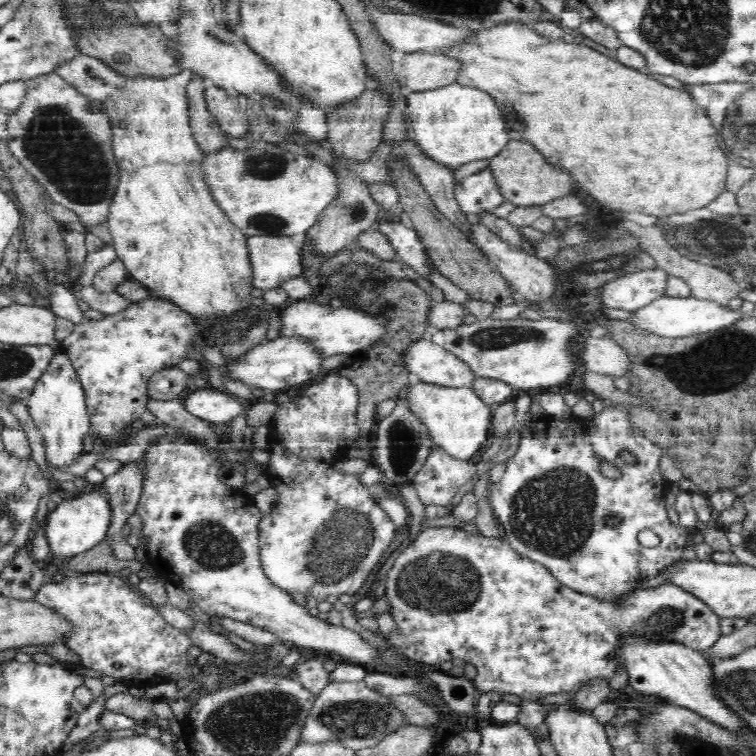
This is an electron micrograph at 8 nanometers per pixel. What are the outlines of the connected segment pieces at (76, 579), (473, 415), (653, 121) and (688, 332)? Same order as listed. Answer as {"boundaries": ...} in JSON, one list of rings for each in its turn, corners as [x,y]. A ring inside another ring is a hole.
{"boundaries":[[[[104,572],[68,574],[62,582],[43,584],[35,600],[58,609],[76,623],[74,636],[63,642],[81,656],[82,666],[113,676],[116,682],[125,686],[145,688],[172,681],[179,669],[196,662],[178,657],[192,644],[185,632],[166,622],[149,599],[136,593],[120,575]]],[[[421,382],[410,387],[407,399],[414,414],[429,428],[433,442],[437,442],[452,457],[462,460],[474,460],[476,456],[482,453],[483,448],[490,441],[492,436],[492,409],[494,409],[494,406],[482,400],[482,397],[478,396],[473,387],[450,388],[430,384],[429,382]]],[[[502,20],[502,24],[494,24],[494,26],[490,26],[490,28],[482,28],[482,30],[476,30],[474,34],[472,34],[472,38],[468,40],[468,42],[462,42],[462,44],[456,44],[456,46],[448,46],[447,50],[440,51],[440,55],[444,55],[444,57],[448,57],[448,59],[452,59],[458,62],[458,76],[456,76],[456,81],[454,84],[458,84],[463,88],[474,88],[480,92],[484,92],[486,95],[490,96],[500,113],[502,114],[503,120],[505,121],[506,130],[508,131],[508,136],[511,141],[516,142],[527,142],[527,144],[531,144],[531,146],[546,160],[547,164],[556,167],[557,169],[564,169],[570,173],[570,176],[574,178],[576,188],[580,188],[580,190],[584,190],[584,192],[588,192],[594,200],[598,200],[603,206],[608,206],[608,208],[612,208],[612,210],[622,210],[625,213],[634,213],[644,212],[645,215],[652,214],[655,218],[658,217],[666,217],[676,213],[685,213],[688,210],[702,208],[705,205],[708,205],[712,200],[714,200],[721,192],[723,192],[725,188],[725,178],[726,178],[726,165],[730,164],[730,161],[727,159],[723,151],[720,149],[720,146],[717,142],[717,132],[713,128],[713,125],[710,124],[710,120],[708,116],[706,116],[705,109],[702,108],[700,104],[697,104],[696,100],[686,91],[679,91],[674,88],[670,88],[666,84],[662,84],[662,82],[658,82],[658,80],[654,80],[652,74],[645,72],[641,69],[630,68],[621,62],[618,62],[615,58],[608,57],[598,50],[590,48],[590,46],[586,46],[584,44],[576,44],[565,42],[563,38],[552,40],[552,38],[546,38],[542,34],[538,34],[535,29],[530,28],[530,26],[522,23],[518,20]]],[[[666,295],[634,313],[635,316],[630,318],[632,323],[647,328],[654,334],[674,336],[674,338],[684,338],[684,336],[692,336],[692,334],[704,334],[704,332],[730,328],[748,317],[740,308],[730,310],[726,304],[720,304],[711,298],[699,299],[694,295],[688,298],[674,298]]]]}

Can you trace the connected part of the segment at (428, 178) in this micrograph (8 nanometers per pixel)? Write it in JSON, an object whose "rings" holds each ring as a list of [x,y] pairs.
{"rings":[[[412,141],[406,142],[406,144],[400,144],[400,146],[394,146],[394,153],[396,153],[396,157],[398,157],[398,159],[400,159],[401,157],[406,157],[406,159],[408,159],[408,161],[410,161],[410,166],[413,168],[413,170],[415,170],[415,173],[417,174],[417,176],[419,176],[419,179],[421,180],[421,183],[426,187],[426,190],[428,191],[428,194],[434,199],[434,202],[436,203],[436,206],[438,207],[438,210],[444,214],[445,218],[448,218],[448,220],[450,220],[452,222],[452,225],[455,228],[458,228],[462,232],[462,234],[464,234],[464,236],[466,236],[466,239],[468,239],[468,241],[470,241],[470,243],[474,243],[474,245],[476,245],[476,248],[478,248],[478,250],[480,250],[480,252],[481,252],[481,248],[479,248],[479,246],[477,246],[477,244],[475,244],[474,226],[472,224],[470,224],[470,222],[468,222],[468,220],[466,220],[466,216],[460,210],[460,207],[458,206],[458,203],[456,202],[456,199],[454,198],[454,193],[452,192],[452,188],[454,188],[454,185],[455,185],[454,184],[454,177],[452,177],[453,170],[446,169],[446,167],[443,167],[440,164],[435,164],[430,158],[427,158],[426,156],[423,155],[422,152],[420,152],[417,149],[417,146],[414,145],[414,142],[412,142]]]}

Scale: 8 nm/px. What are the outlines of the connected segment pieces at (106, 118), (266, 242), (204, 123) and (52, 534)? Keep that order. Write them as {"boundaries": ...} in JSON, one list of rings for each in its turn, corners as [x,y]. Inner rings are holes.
{"boundaries":[[[[57,72],[26,81],[27,92],[20,108],[7,120],[10,153],[44,188],[54,202],[75,211],[78,221],[90,233],[92,226],[110,220],[112,199],[120,182],[120,167],[114,155],[114,126],[106,106],[97,105]]],[[[262,235],[248,237],[251,258],[254,269],[254,284],[259,292],[281,287],[288,280],[301,277],[304,274],[302,264],[302,246],[296,246],[292,236],[288,235]]],[[[194,73],[185,86],[185,94],[190,131],[201,152],[208,153],[228,144],[226,134],[220,131],[214,116],[208,111],[204,80],[204,76]]],[[[101,485],[96,490],[90,490],[84,494],[65,496],[65,500],[46,518],[44,527],[51,552],[54,556],[64,559],[86,552],[100,544],[108,536],[112,523],[113,508],[110,504],[109,493]]]]}

